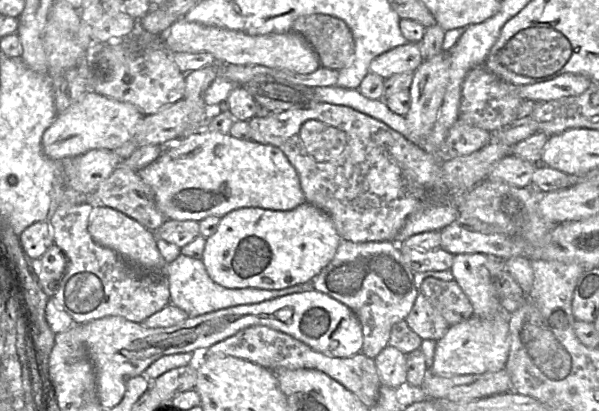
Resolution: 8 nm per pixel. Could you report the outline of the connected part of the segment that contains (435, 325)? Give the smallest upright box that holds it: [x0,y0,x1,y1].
[405,270,454,341]

